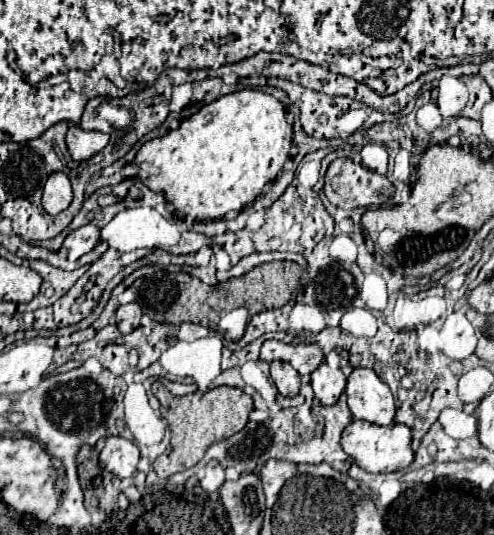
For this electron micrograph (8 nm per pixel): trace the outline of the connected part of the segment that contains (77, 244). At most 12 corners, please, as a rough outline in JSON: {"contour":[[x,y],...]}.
{"contour":[[82,226],[68,234],[64,250],[70,262],[100,242],[100,226]]}

